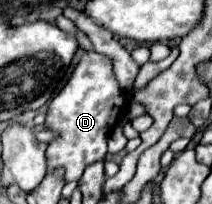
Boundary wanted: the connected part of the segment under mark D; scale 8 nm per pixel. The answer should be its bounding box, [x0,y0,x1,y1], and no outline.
[44,51,128,181]

